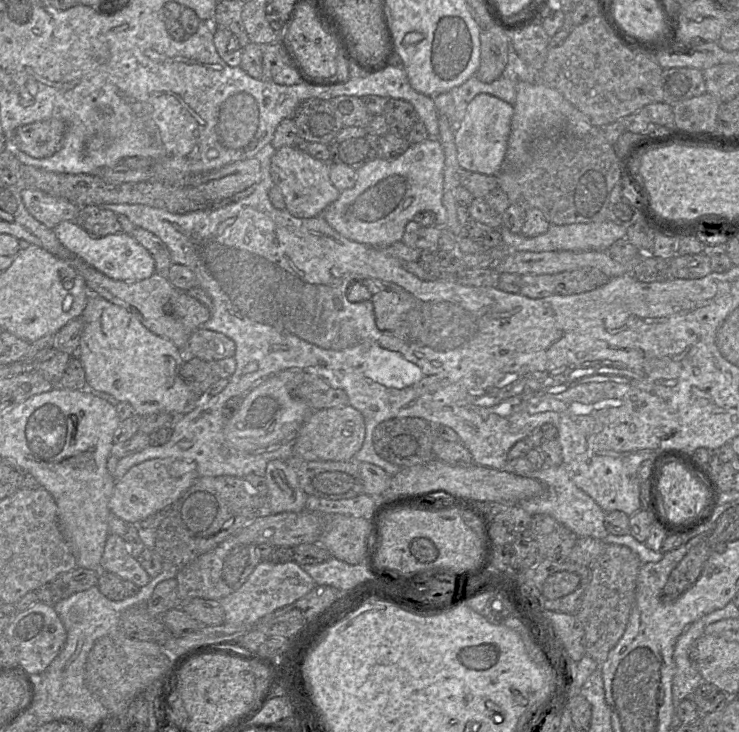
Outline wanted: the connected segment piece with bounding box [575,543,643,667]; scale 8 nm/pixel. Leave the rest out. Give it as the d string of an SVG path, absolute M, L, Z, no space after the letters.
M611 543L606 545L604 552L591 566L588 566L591 570L591 579L582 596L580 607L575 615L582 624L584 630L586 655L593 658L599 667L606 661L610 650L618 643L625 632L634 605L637 578L642 565L643 563L639 556L632 549L624 545Z

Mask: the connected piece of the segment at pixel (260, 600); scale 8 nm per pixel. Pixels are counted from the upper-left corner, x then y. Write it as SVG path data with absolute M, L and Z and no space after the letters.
M262 560L236 591L219 600L224 610L224 623L254 625L265 615L292 604L315 585L303 566L294 560L284 563Z

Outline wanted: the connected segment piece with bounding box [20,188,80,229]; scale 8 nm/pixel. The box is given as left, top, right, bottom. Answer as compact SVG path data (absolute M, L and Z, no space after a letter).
M21 188L20 197L27 211L50 229L62 221L75 221L80 209L65 198L34 188Z

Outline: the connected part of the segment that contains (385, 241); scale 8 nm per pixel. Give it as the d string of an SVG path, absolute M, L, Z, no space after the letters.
M430 138L411 144L393 161L376 158L356 170L355 185L341 191L338 199L322 212L322 217L345 238L373 247L386 247L401 241L410 221L419 221L424 226L445 227L444 162L440 141Z

